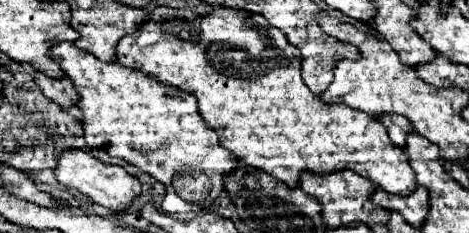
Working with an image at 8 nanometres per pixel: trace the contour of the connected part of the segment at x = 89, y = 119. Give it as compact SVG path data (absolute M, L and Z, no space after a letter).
M67 41L53 45L51 59L59 63L81 97L77 107L83 113L81 125L87 145L125 159L165 183L167 197L161 209L195 211L207 207L221 193L223 175L239 167L235 155L219 145L219 135L201 119L195 95L169 87L143 71L123 67L117 61L99 61Z

